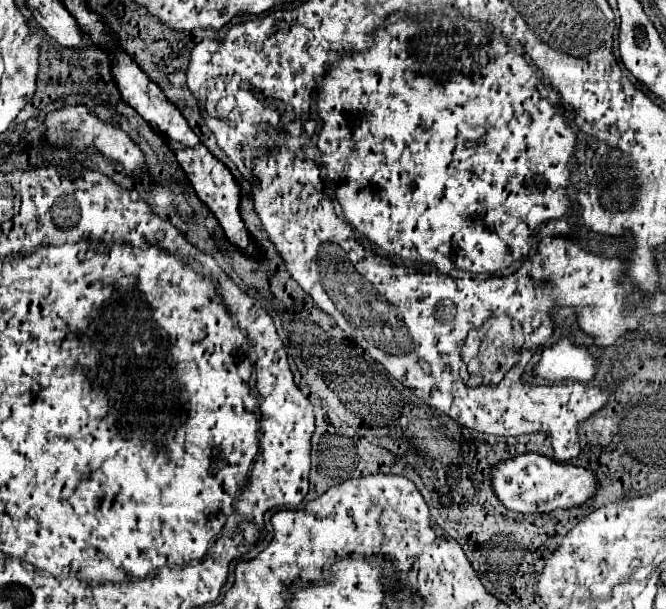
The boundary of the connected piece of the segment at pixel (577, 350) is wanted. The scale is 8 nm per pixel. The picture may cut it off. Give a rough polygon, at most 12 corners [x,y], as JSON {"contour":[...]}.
{"contour":[[562,337],[546,347],[536,375],[590,383],[596,359]]}

